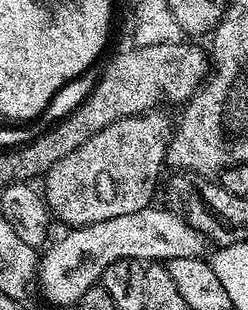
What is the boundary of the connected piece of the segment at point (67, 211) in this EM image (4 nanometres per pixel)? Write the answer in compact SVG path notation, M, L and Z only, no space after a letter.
M153 109L151 111L143 111L140 115L127 115L122 117L118 121L114 121L114 125L106 125L106 129L89 134L86 141L82 141L82 145L78 145L78 149L74 149L74 153L66 153L66 157L62 157L62 161L58 161L51 169L43 176L42 182L42 194L44 196L44 202L48 204L48 210L53 216L56 215L62 222L68 223L69 228L85 227L91 223L97 223L98 221L106 221L110 217L118 217L119 215L125 215L126 213L138 213L138 209L146 209L153 206L154 200L152 199L156 195L156 182L160 179L160 170L165 170L166 160L168 157L168 141L172 138L174 130L174 119L167 115L167 110Z

